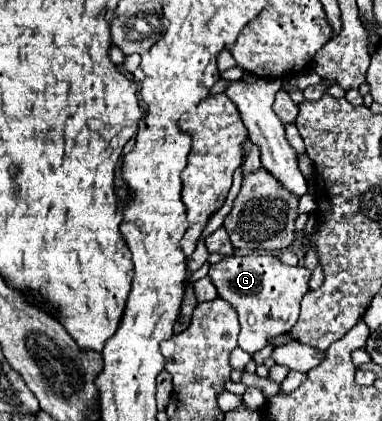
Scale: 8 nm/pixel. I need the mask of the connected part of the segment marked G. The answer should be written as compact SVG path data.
M231 255L209 267L209 277L219 291L219 297L229 301L241 323L239 347L253 355L263 349L271 337L289 333L293 323L299 317L299 303L303 295L309 291L309 269L303 265L289 267L281 263L275 255Z

